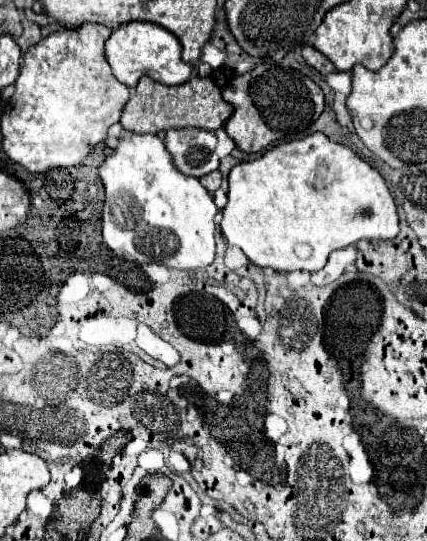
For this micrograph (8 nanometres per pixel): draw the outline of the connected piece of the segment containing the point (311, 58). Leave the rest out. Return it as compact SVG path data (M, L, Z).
M303 47L303 59L305 59L307 65L317 69L321 75L329 75L329 73L337 71L335 65L325 55L321 55L317 49L313 49L313 47Z

